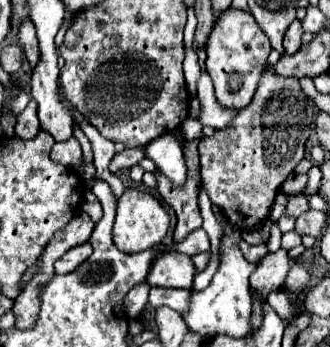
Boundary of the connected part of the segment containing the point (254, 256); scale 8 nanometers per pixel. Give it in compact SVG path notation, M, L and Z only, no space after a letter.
M240 240L238 242L238 248L242 250L242 254L244 254L244 258L250 262L250 264L256 264L266 252L268 252L268 248L266 248L266 244L260 244L260 246L250 246L250 244L246 244L244 240Z

